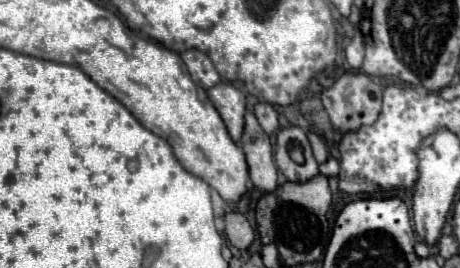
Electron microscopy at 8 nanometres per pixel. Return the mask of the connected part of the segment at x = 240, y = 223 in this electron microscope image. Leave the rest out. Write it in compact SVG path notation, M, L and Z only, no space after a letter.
M226 214L226 238L230 240L232 246L236 246L238 250L246 250L252 246L254 242L254 228L248 224L248 220L242 214Z

